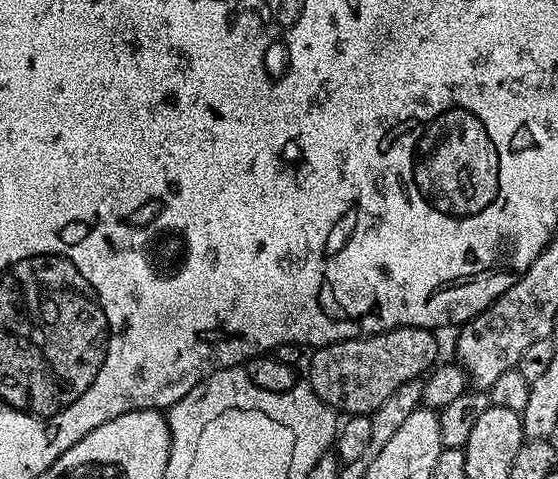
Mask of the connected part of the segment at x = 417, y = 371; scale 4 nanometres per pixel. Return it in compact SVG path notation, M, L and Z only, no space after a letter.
M396 326L394 330L382 334L348 338L342 342L333 342L330 346L316 347L312 351L313 359L309 362L308 385L328 406L342 415L372 415L379 404L383 404L383 400L395 392L395 388L418 381L433 369L438 361L437 337L431 330Z

